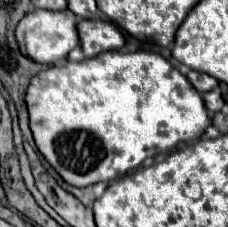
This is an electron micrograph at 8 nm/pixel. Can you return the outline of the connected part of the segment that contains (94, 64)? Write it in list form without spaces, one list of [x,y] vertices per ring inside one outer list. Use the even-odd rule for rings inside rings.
[[[104,52],[96,58],[86,58],[82,62],[68,62],[64,66],[52,66],[48,70],[42,70],[36,74],[28,86],[26,92],[26,106],[30,112],[30,130],[34,134],[34,142],[40,150],[40,154],[48,160],[48,164],[72,186],[92,186],[96,182],[110,182],[116,176],[124,176],[128,170],[138,168],[146,158],[152,158],[156,154],[173,150],[179,143],[189,143],[197,140],[204,134],[204,130],[212,124],[208,118],[208,112],[202,102],[202,94],[188,82],[186,76],[182,76],[164,56],[154,52]]]

